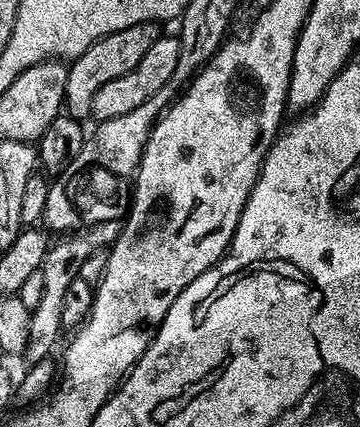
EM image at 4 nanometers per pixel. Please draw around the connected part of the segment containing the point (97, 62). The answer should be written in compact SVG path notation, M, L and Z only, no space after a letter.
M155 22L136 23L132 27L124 27L124 31L116 31L92 43L92 47L84 51L84 55L73 58L68 65L65 112L77 119L89 118L92 95L96 95L96 91L111 79L120 79L120 75L128 75L128 71L132 71L132 67L136 67L136 63L144 59L148 47L156 43L158 36L160 36L160 29Z

